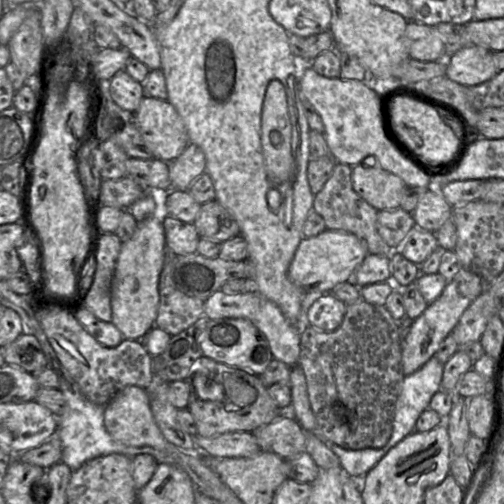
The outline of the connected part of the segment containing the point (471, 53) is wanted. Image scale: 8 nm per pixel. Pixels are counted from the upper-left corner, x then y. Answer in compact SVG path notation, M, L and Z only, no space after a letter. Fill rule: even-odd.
M477 45L464 46L446 59L446 76L465 86L482 84L499 72L493 53Z

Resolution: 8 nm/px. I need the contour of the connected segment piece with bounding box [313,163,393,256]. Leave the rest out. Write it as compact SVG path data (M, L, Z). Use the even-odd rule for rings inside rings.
M337 163L329 180L315 195L313 211L322 216L327 230L352 233L367 246L369 254L390 256L393 249L381 238L376 227L378 211L354 191L351 173L352 167Z

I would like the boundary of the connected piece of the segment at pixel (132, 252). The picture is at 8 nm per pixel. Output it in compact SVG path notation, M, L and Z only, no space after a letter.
M154 216L137 222L133 236L122 242L111 285L112 323L124 339L141 340L155 326L159 307L159 278L165 258L163 222Z

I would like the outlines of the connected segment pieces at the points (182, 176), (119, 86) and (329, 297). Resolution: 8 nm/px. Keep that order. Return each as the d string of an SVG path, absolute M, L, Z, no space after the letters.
M190 143L183 153L169 162L169 177L172 189L188 190L196 178L206 169L206 159L200 147Z
M125 70L118 71L109 81L113 101L122 109L135 113L146 95L143 84L134 80Z
M330 293L318 297L308 311L309 325L323 332L335 331L344 319L347 304Z

